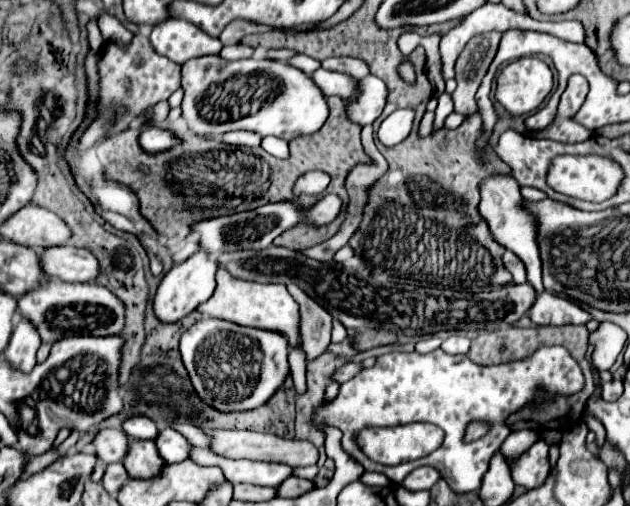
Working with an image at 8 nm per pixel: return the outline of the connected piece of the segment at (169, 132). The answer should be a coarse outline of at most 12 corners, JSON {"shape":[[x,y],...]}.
{"shape":[[151,127],[139,133],[143,151],[161,153],[179,145],[173,129]]}

